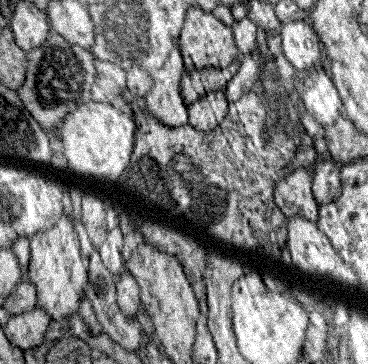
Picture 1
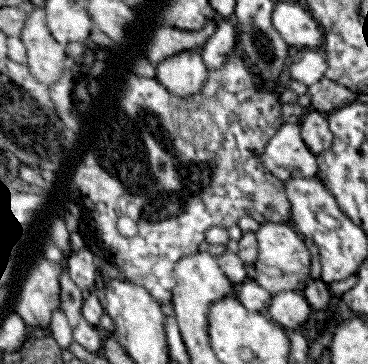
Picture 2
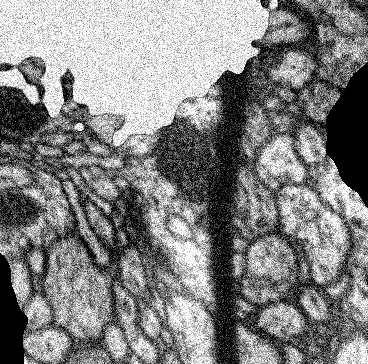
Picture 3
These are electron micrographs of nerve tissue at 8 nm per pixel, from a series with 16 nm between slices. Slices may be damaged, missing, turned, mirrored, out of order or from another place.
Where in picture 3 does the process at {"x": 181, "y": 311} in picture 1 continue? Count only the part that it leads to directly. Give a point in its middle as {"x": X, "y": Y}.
{"x": 195, "y": 334}

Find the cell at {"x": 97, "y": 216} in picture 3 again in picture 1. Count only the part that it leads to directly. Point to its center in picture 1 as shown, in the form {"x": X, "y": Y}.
{"x": 93, "y": 214}

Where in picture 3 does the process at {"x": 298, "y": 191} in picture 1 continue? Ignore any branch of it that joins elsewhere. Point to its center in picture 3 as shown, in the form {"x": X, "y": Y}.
{"x": 277, "y": 166}

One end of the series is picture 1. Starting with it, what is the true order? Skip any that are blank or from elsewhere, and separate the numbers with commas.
1, 2, 3

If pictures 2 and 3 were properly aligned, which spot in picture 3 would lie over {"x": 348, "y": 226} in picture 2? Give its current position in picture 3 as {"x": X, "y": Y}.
{"x": 328, "y": 215}

